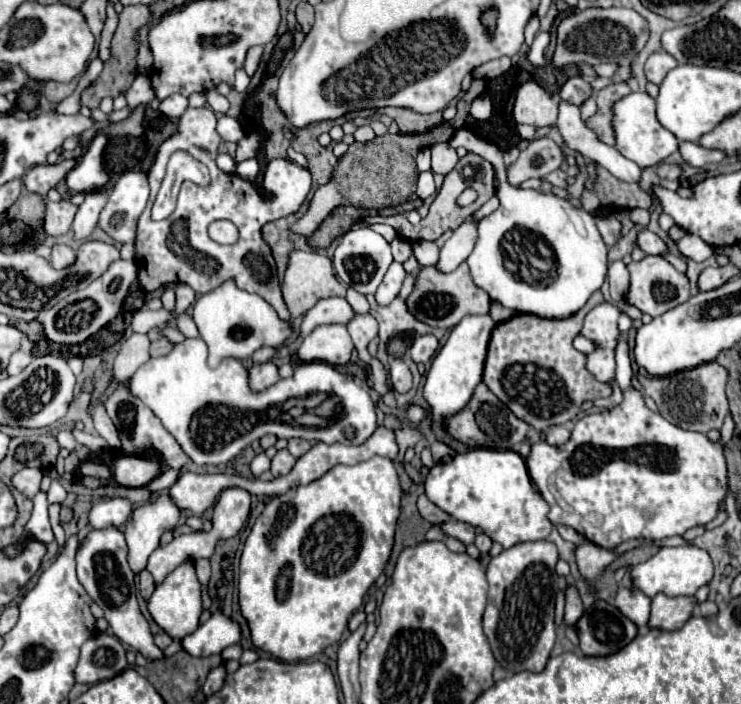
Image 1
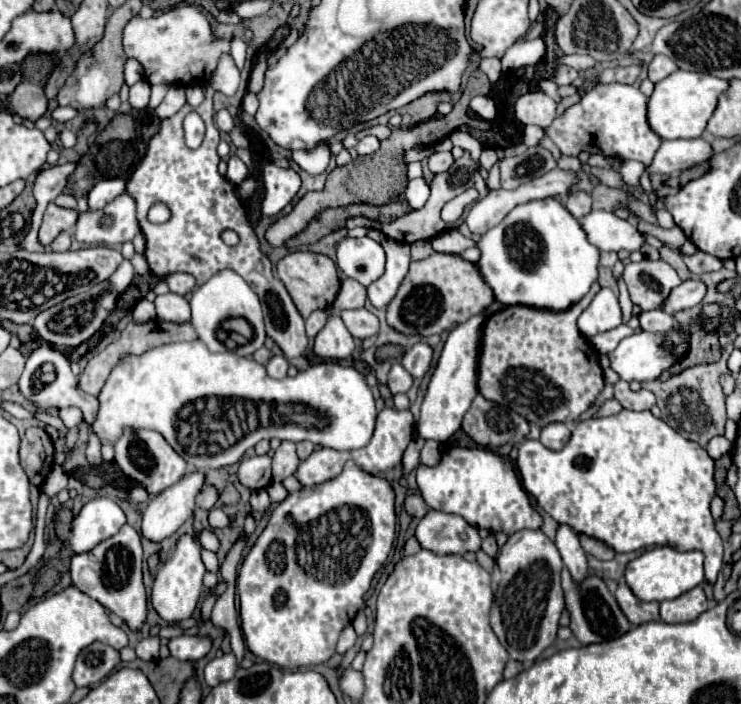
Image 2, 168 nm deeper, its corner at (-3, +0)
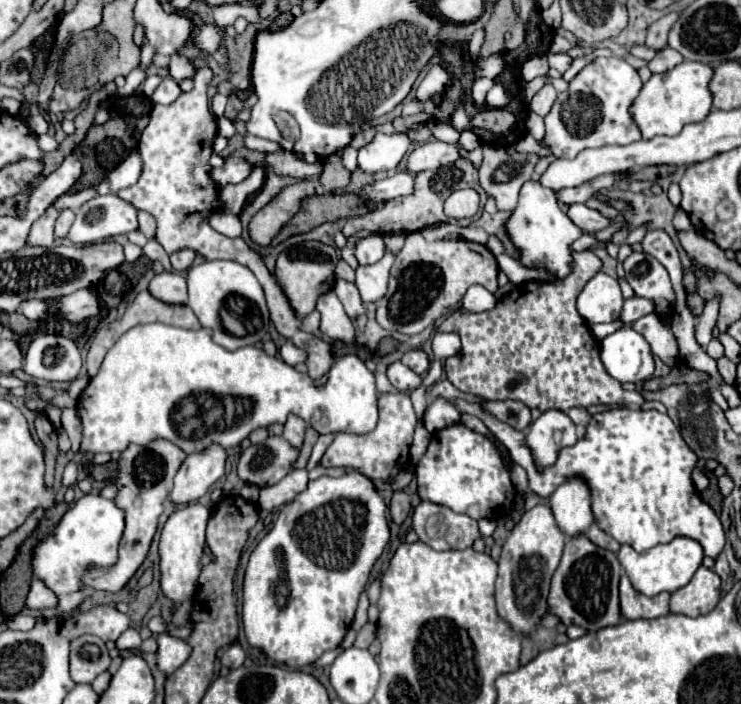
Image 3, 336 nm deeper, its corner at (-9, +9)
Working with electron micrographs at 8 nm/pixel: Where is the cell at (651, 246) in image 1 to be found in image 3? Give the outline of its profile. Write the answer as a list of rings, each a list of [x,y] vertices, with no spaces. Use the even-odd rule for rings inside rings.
[[[571,204],[567,210],[567,216],[583,230],[583,232],[599,232],[603,228],[611,226],[611,218],[603,216],[599,210],[593,210],[585,204]]]

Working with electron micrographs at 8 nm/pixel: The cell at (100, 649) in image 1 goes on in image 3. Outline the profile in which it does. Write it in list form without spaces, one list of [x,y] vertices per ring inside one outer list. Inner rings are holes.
[[[81,636],[71,644],[71,676],[77,684],[93,682],[109,664],[109,648],[101,638]]]

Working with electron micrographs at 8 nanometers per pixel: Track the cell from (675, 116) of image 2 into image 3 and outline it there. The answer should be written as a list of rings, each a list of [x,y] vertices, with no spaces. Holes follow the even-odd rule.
[[[689,60],[681,62],[679,66],[675,66],[669,72],[653,74],[649,78],[649,82],[643,84],[641,94],[637,96],[635,104],[631,106],[635,122],[641,128],[645,140],[653,138],[653,136],[659,136],[659,134],[675,136],[675,134],[681,134],[683,126],[701,122],[711,110],[713,94],[711,94],[709,84],[711,84],[713,74],[715,72],[709,64],[689,62]]]

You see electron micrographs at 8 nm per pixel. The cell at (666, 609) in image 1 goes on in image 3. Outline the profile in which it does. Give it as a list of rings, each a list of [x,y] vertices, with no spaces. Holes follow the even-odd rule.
[[[701,566],[687,586],[671,594],[671,612],[685,616],[701,616],[711,612],[721,598],[719,584],[719,576]]]

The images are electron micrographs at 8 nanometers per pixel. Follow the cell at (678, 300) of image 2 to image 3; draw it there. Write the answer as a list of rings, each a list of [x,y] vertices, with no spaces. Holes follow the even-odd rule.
[[[629,298],[625,300],[625,306],[623,306],[623,312],[621,312],[621,320],[629,326],[633,320],[645,316],[645,314],[651,314],[655,312],[655,302],[647,300],[647,298]]]

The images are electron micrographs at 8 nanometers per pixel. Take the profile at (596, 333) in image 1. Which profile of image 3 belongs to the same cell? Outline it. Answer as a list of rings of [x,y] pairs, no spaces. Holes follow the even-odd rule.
[[[603,272],[595,274],[577,298],[577,310],[589,324],[601,324],[619,318],[623,312],[623,294],[619,280]]]

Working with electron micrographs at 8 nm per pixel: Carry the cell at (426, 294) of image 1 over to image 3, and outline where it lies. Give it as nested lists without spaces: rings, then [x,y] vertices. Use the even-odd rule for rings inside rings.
[[[413,232],[405,238],[405,246],[397,254],[397,260],[391,268],[389,292],[377,302],[377,320],[387,330],[397,330],[401,334],[421,334],[437,320],[449,316],[463,302],[465,292],[471,286],[481,284],[495,294],[497,274],[497,260],[487,246],[459,238],[427,242],[421,232]]]

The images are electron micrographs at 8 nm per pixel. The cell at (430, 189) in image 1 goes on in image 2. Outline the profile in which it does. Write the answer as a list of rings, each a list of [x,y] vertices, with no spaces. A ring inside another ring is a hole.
[[[423,177],[409,181],[403,191],[403,197],[411,209],[421,209],[429,199],[429,183]]]

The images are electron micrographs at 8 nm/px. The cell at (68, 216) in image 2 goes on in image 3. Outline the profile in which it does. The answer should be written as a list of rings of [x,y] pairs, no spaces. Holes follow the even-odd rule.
[[[49,206],[47,212],[31,226],[27,244],[31,246],[53,246],[53,226],[59,216],[59,210],[55,206]]]

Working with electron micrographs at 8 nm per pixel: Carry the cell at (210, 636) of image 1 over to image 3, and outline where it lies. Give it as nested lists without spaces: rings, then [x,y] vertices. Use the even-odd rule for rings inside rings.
[[[163,632],[157,636],[157,658],[159,658],[159,666],[161,670],[165,670],[167,674],[175,672],[181,664],[185,664],[185,660],[191,656],[191,644],[185,638],[179,636],[171,636],[169,632]]]

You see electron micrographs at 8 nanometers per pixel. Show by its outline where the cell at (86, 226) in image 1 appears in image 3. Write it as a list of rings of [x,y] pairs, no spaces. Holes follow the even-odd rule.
[[[131,152],[131,154],[107,176],[107,182],[109,182],[109,186],[111,186],[113,192],[119,192],[121,188],[133,186],[133,184],[139,180],[139,174],[141,174],[141,158],[139,158],[139,152]]]

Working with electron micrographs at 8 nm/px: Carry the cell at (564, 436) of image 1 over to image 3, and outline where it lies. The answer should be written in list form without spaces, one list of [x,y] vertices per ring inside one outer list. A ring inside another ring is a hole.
[[[561,410],[543,412],[527,430],[527,446],[533,452],[537,468],[551,466],[563,446],[577,442],[577,430],[571,418]]]

